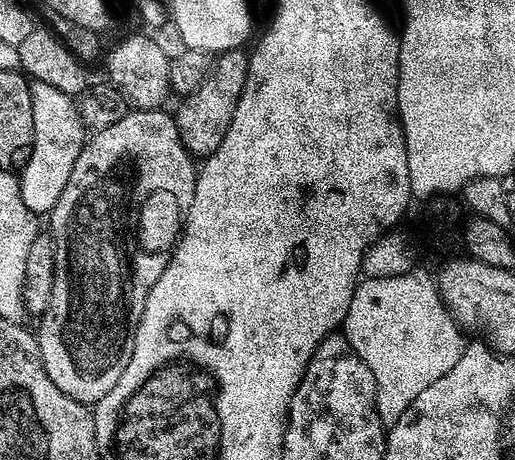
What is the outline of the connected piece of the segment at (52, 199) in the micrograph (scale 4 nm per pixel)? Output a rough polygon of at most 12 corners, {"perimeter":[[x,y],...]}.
{"perimeter":[[32,81],[22,203],[48,215],[86,130],[71,93]]}

